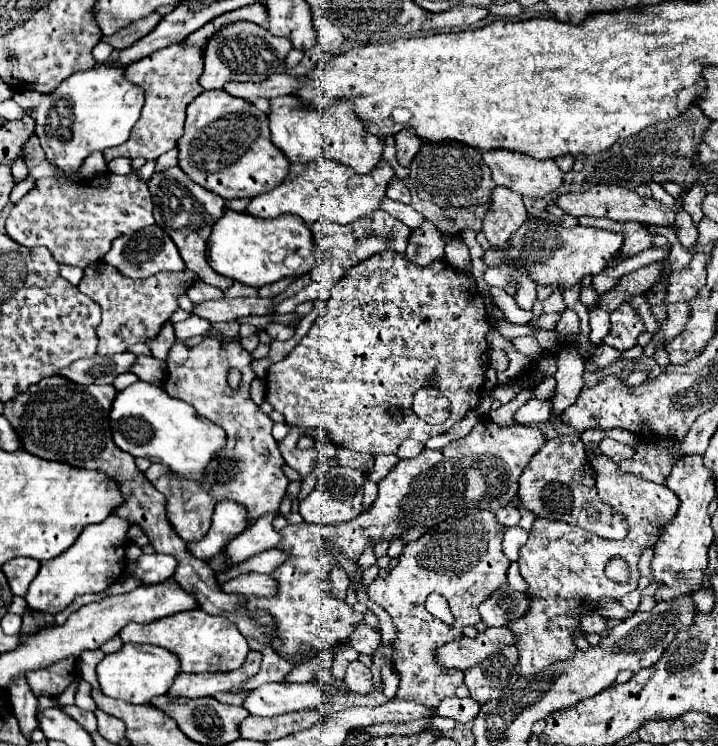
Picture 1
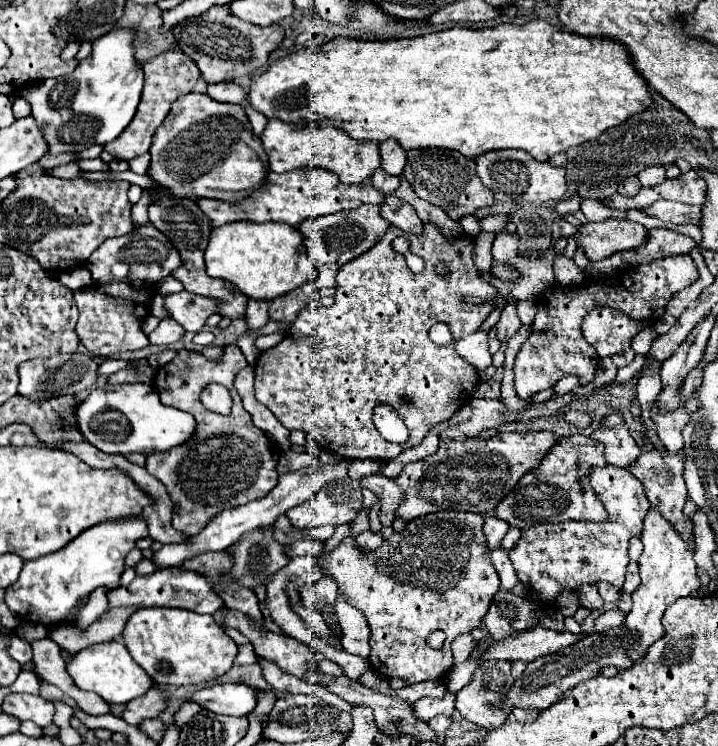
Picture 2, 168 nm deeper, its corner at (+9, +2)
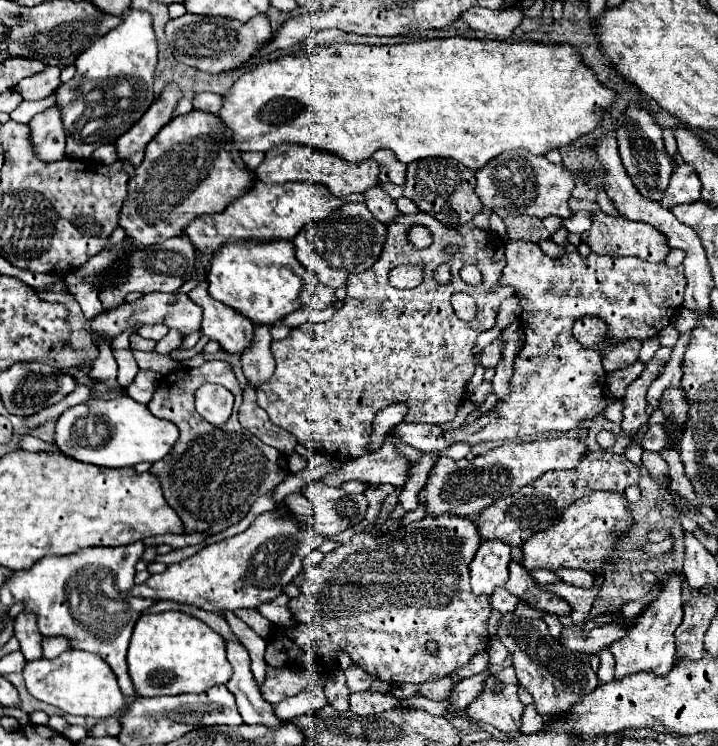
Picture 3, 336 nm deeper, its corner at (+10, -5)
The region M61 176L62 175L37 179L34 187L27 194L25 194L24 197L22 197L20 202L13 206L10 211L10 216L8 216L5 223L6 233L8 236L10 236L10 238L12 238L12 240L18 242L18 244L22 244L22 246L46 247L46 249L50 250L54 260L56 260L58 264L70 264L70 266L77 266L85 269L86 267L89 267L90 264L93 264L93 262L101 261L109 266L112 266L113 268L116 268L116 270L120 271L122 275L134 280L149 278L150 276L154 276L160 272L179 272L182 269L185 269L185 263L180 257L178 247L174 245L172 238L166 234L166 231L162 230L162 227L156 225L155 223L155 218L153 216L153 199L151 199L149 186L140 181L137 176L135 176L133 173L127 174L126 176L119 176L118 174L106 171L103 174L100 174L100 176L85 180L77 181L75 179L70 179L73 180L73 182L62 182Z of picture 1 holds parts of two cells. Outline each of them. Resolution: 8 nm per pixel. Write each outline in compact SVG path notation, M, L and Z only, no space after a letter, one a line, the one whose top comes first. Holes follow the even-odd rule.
M106 171L100 176L62 182L62 175L37 179L34 187L10 211L6 233L27 247L44 246L58 264L89 267L110 250L115 238L138 233L155 224L149 186L133 173L119 176Z
M156 223L139 230L138 233L115 238L110 250L101 258L101 262L116 268L122 275L134 280L149 278L160 272L179 272L185 269L185 263L180 257L178 247L174 245L166 231Z

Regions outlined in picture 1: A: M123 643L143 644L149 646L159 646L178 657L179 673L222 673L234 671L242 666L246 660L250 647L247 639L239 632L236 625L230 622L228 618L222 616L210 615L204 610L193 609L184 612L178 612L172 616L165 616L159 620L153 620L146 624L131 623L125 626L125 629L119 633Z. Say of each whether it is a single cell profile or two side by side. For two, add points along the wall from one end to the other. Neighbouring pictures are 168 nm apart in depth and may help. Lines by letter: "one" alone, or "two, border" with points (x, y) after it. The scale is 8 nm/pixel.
A: one

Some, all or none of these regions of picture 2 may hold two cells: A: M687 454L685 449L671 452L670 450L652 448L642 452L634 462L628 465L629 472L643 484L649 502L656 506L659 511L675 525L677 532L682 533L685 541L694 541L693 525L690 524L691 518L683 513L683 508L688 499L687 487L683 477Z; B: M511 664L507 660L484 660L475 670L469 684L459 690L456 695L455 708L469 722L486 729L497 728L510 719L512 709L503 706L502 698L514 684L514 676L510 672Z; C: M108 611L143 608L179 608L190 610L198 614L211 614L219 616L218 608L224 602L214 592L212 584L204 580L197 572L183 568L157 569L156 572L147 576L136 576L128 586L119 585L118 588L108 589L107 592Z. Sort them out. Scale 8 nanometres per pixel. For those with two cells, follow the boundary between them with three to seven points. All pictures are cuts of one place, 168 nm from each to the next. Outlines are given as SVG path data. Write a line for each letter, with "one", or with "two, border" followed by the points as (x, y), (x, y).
A: one
B: one
C: one

